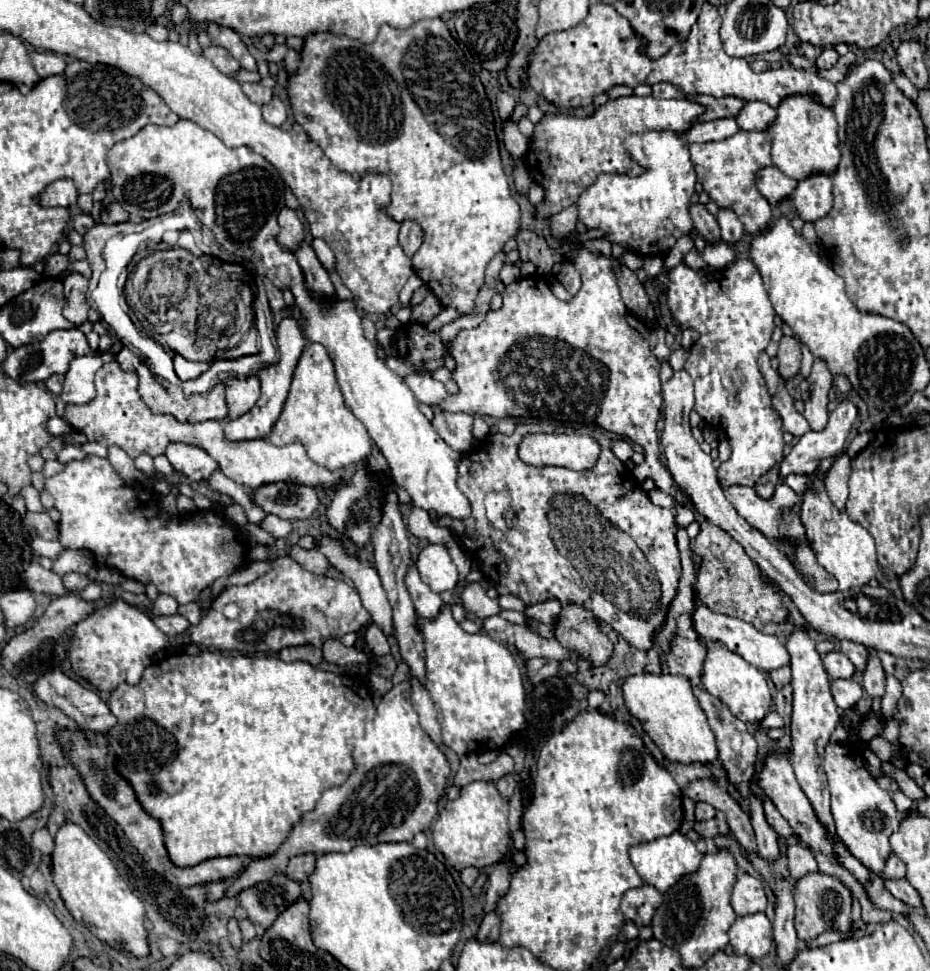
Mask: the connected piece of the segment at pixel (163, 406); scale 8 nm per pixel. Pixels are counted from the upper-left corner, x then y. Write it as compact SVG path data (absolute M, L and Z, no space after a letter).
M144 362L138 368L138 378L140 378L138 392L140 392L142 400L152 410L156 410L158 414L172 414L180 422L204 422L204 420L226 420L228 418L228 406L226 406L226 398L224 398L224 384L216 384L206 396L202 396L202 394L184 396L178 390L162 386Z

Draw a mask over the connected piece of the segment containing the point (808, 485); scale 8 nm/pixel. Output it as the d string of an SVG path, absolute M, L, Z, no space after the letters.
M792 474L792 478L786 478L784 484L792 486L792 490L796 490L798 494L812 490L812 478L808 478L808 476L796 476L796 474Z

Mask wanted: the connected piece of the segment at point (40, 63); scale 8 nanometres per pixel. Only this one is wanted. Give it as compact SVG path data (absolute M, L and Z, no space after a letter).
M30 52L30 60L40 78L48 78L52 74L62 74L66 68L66 58L56 52Z

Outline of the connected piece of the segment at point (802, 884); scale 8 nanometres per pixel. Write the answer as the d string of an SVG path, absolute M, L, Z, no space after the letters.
M822 872L806 874L796 884L794 900L796 900L796 932L798 932L798 938L802 942L812 940L826 930L838 930L844 934L852 928L852 918L850 918L852 896L850 896L850 890L834 876L828 876Z

